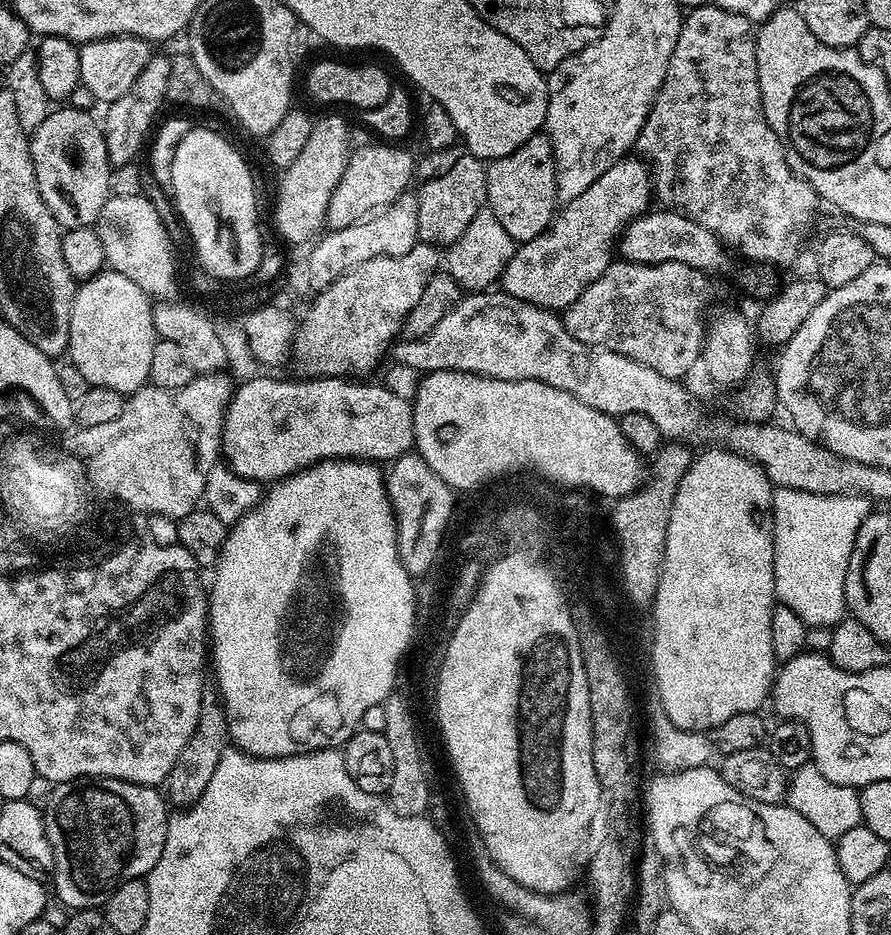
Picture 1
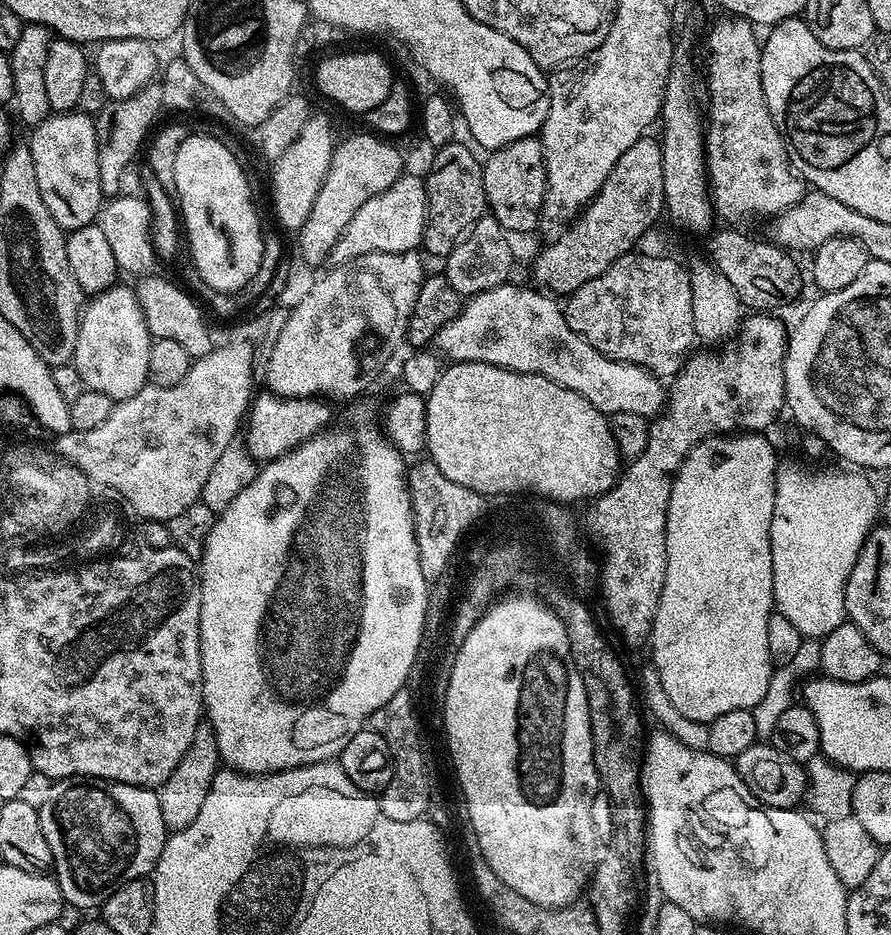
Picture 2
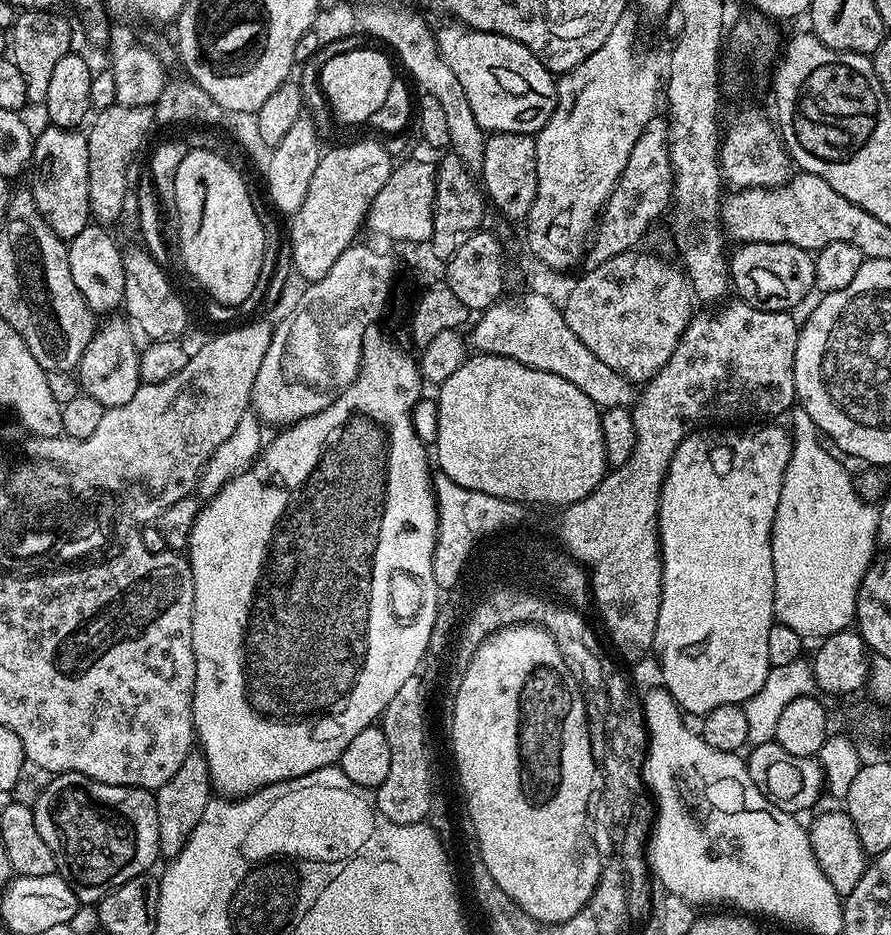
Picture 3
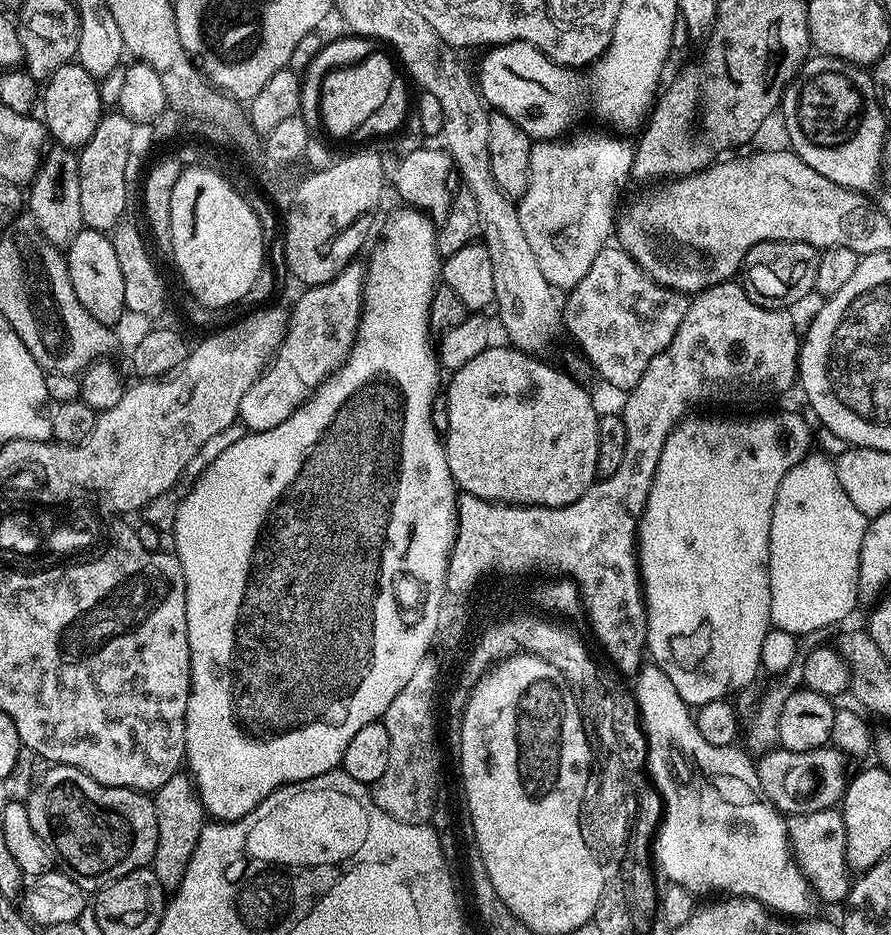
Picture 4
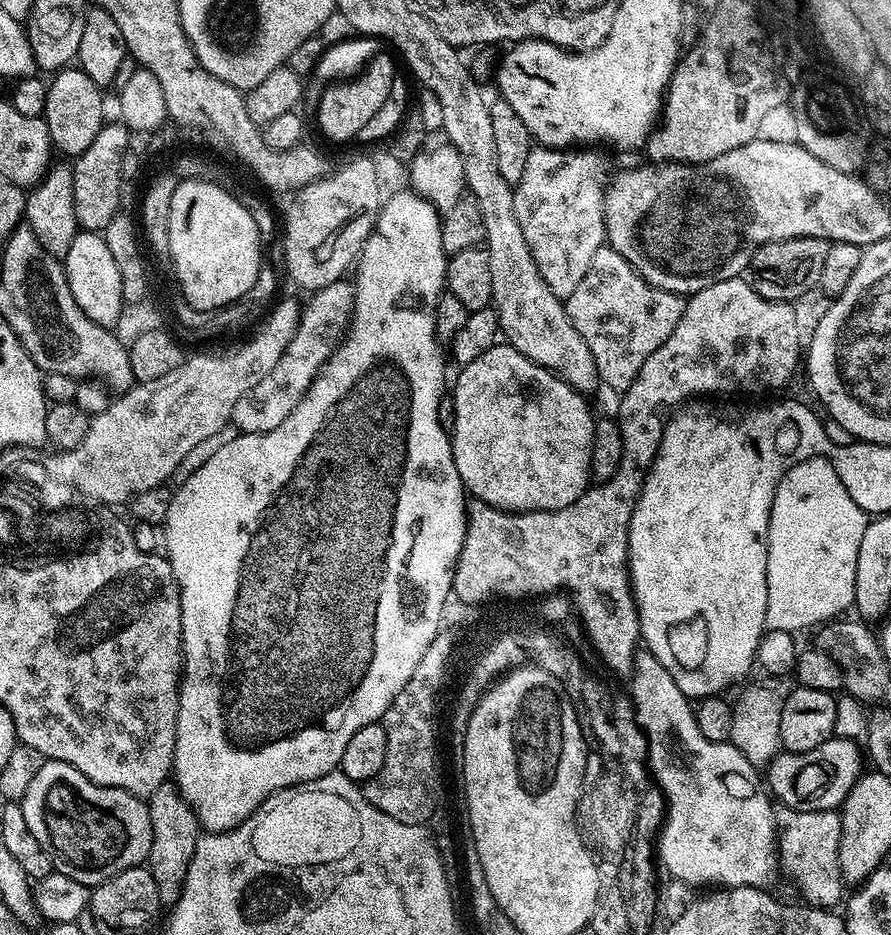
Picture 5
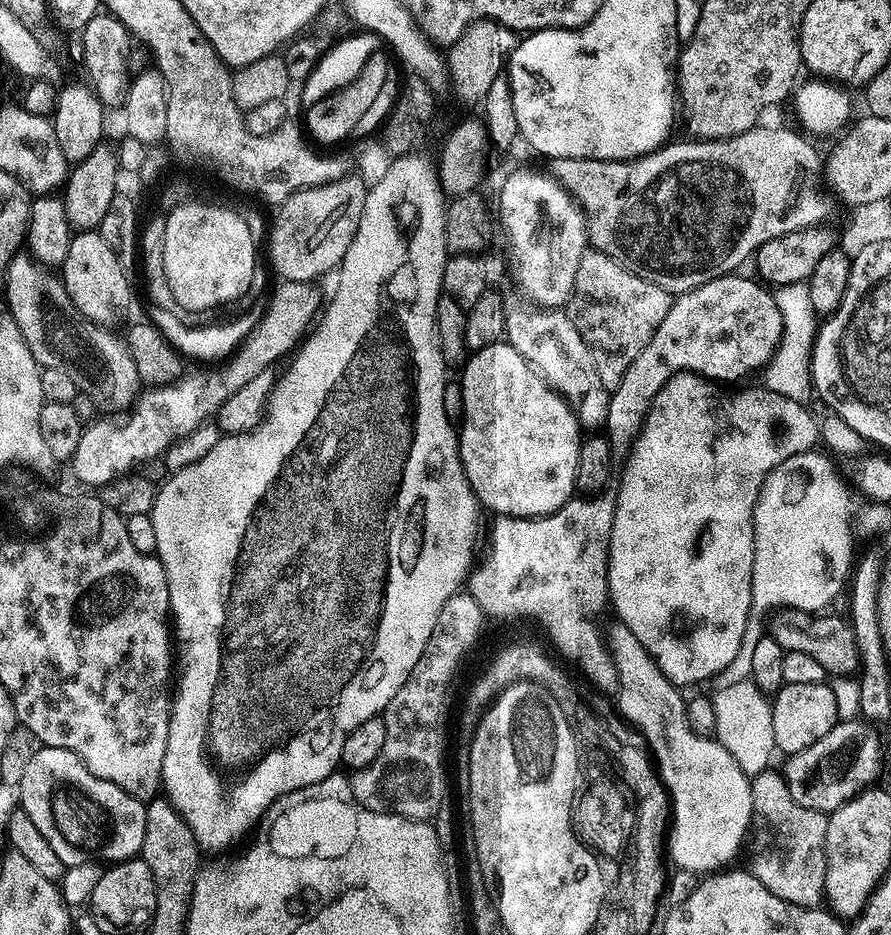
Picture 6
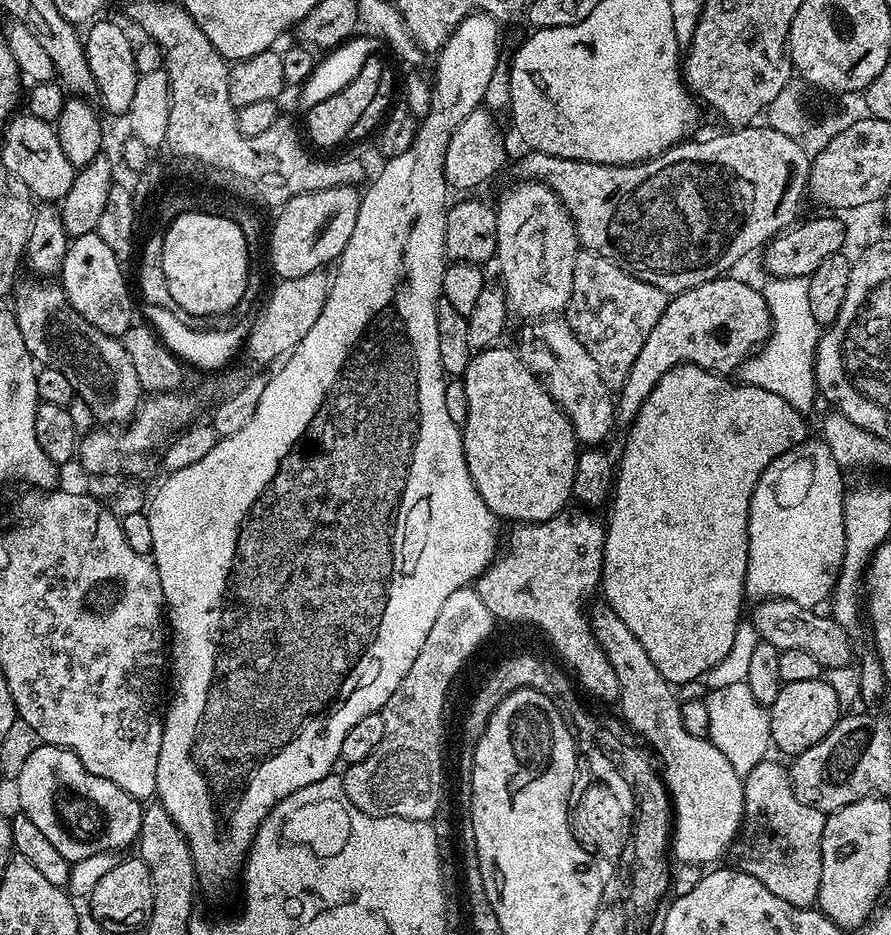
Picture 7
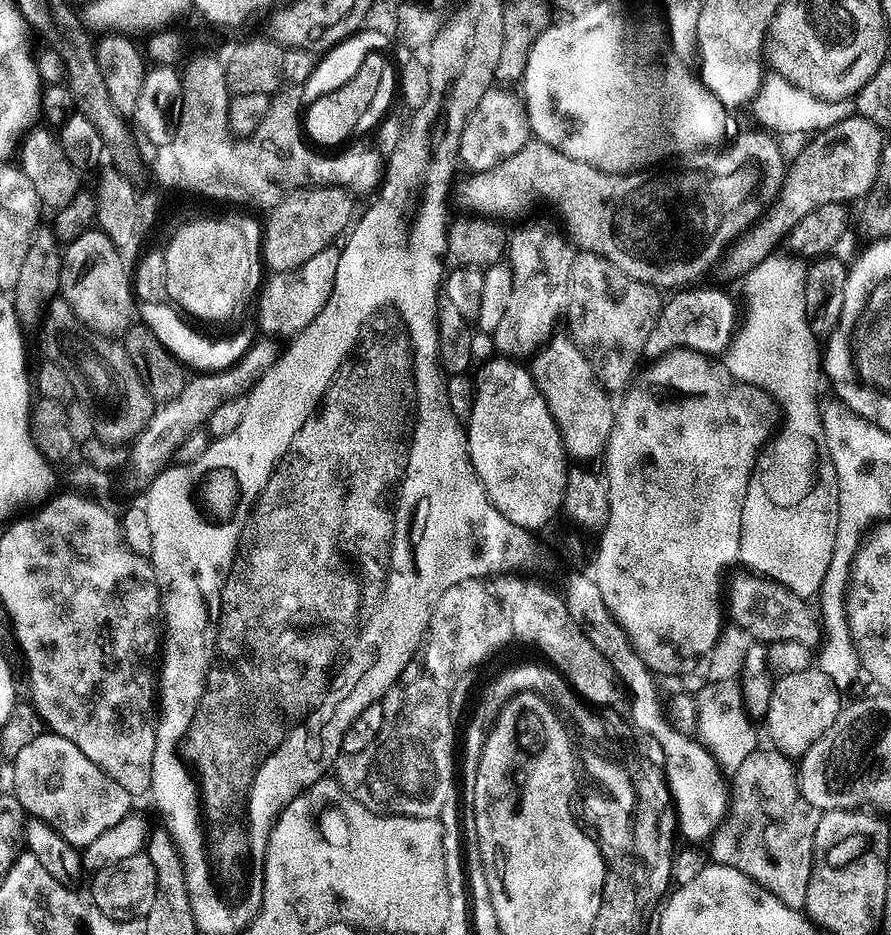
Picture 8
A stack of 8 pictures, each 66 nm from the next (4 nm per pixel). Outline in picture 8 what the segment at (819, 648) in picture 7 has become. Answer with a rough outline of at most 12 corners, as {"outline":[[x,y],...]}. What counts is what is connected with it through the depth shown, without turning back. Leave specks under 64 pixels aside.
{"outline":[[751,571],[726,584],[731,623],[765,646],[815,649],[817,613],[805,597]]}

